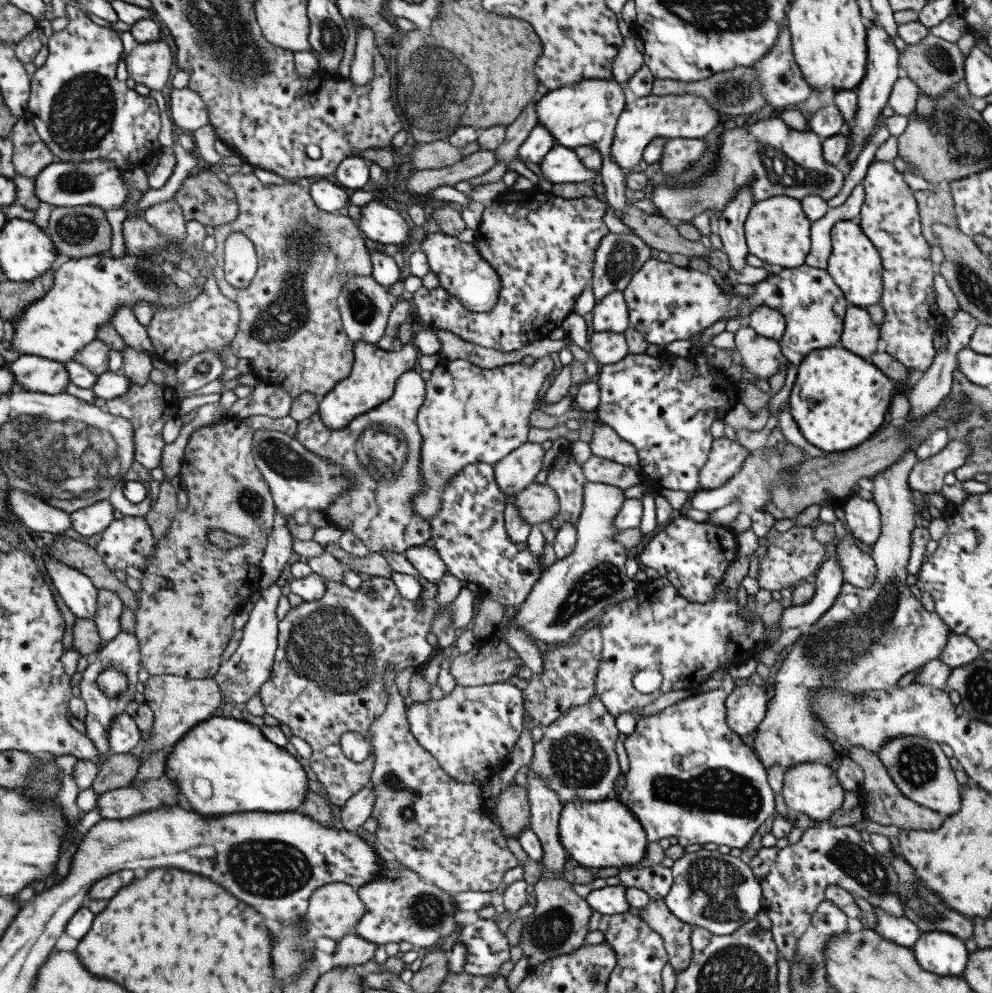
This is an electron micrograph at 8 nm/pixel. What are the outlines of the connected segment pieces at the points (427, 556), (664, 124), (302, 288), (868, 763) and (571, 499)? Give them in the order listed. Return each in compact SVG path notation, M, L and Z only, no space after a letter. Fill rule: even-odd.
M424 544L411 546L404 550L405 559L407 559L427 582L437 584L443 574L447 574L447 567L439 558L439 555L432 547L426 547Z
M693 94L638 97L628 104L625 103L619 113L610 145L610 160L626 173L641 162L643 150L653 138L701 139L711 132L719 122L719 117L719 112L715 112L701 96Z
M234 173L228 177L229 188L236 196L236 204L238 205L238 216L231 223L225 223L214 227L213 237L215 240L215 248L212 255L215 258L215 266L212 269L213 280L218 286L219 292L229 300L235 301L239 307L239 322L237 322L237 332L233 336L233 340L229 342L229 353L236 356L238 359L245 359L251 365L251 372L256 376L261 383L269 385L278 385L283 388L291 398L299 396L301 393L327 394L339 380L347 378L353 366L353 342L345 336L343 328L341 328L339 309L337 308L337 296L344 285L351 279L357 276L369 277L372 274L372 264L365 241L355 220L347 217L342 213L327 213L320 210L312 202L308 189L295 184L292 181L286 181L284 184L261 184L257 178L251 174ZM239 232L253 243L255 255L257 255L257 271L251 280L251 283L243 289L230 290L222 274L223 265L223 243L227 235Z
M853 746L847 755L850 760L855 761L863 771L863 782L861 782L859 793L859 805L865 819L887 826L893 824L900 830L937 830L943 822L938 812L919 806L917 802L905 798L899 789L893 784L891 777L887 774L883 763L876 753L867 752L861 746Z
M571 442L561 446L552 460L545 484L555 492L559 506L558 518L573 524L582 508L583 484L587 480L571 455Z

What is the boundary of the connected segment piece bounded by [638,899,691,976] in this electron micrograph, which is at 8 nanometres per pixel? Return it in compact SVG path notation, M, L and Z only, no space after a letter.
M650 899L647 905L638 909L638 913L641 920L661 937L673 974L681 974L683 968L691 962L691 925L673 916L661 899Z

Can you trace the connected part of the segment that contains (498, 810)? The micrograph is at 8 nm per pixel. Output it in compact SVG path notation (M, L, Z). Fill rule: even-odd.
M514 782L503 786L497 795L493 815L499 820L502 836L516 838L521 830L528 828L530 814L524 786Z

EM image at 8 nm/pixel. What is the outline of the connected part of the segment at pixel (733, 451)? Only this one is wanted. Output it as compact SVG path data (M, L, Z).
M725 436L712 439L707 461L697 473L700 489L711 490L729 481L743 463L745 455L749 455L749 450Z

